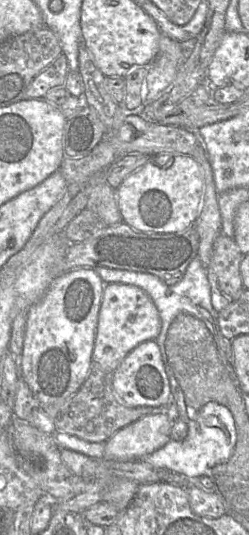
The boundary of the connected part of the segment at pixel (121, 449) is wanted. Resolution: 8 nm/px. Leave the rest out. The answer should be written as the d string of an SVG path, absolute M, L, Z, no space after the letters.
M149 414L119 429L104 443L104 458L140 460L171 439L172 421L167 414Z

